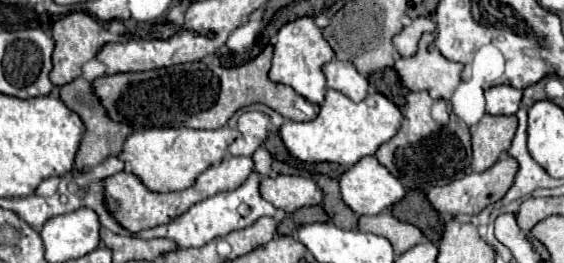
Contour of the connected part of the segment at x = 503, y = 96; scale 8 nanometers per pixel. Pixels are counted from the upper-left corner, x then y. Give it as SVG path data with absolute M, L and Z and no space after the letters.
M497 85L485 91L487 113L491 115L513 115L519 109L523 91L513 89L511 85Z

